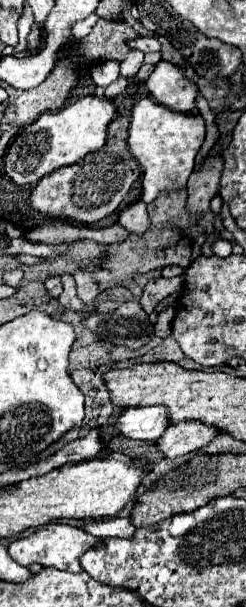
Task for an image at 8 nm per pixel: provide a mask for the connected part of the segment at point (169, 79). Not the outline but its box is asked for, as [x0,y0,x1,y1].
[145,62,197,112]

